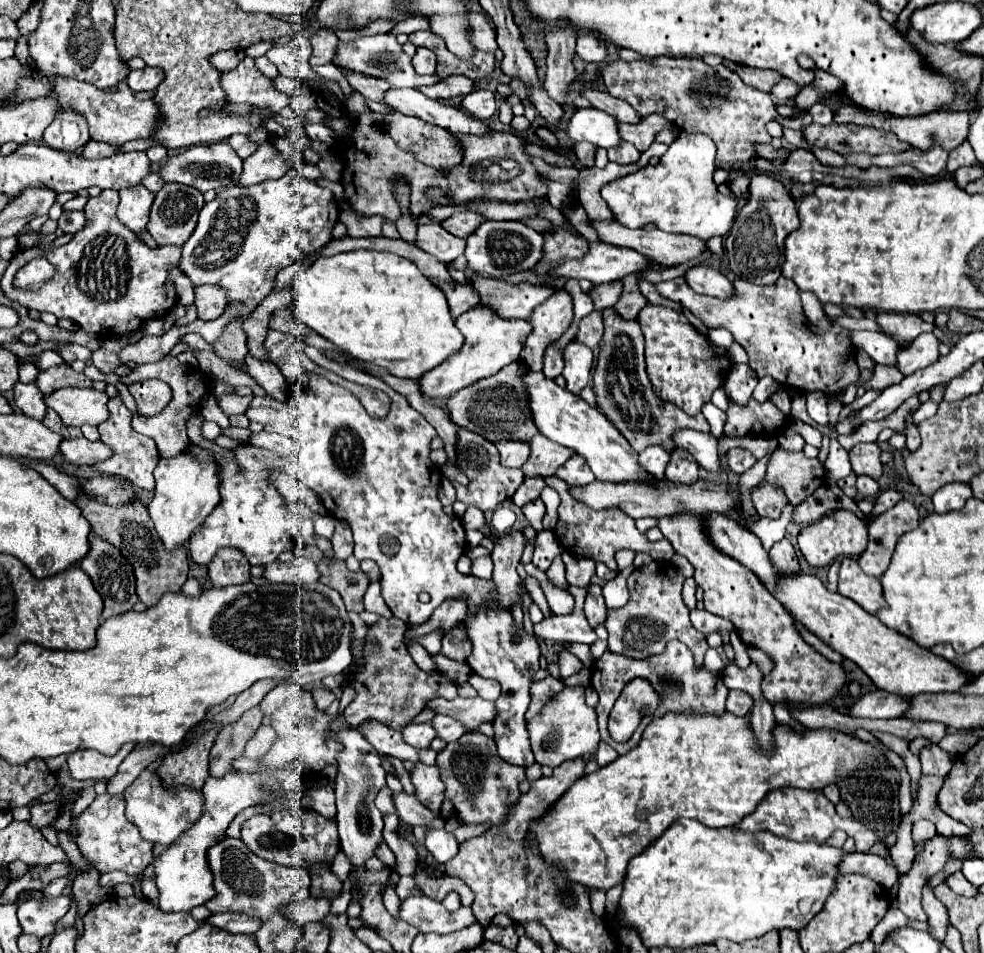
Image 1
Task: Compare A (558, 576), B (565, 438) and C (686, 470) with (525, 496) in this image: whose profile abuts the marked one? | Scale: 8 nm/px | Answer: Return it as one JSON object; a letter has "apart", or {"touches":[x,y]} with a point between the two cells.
{"A":"apart","B":"apart","C":"apart"}

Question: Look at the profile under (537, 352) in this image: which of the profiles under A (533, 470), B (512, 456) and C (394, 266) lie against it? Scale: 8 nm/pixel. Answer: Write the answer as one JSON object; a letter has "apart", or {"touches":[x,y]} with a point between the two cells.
{"A":"apart","B":"apart","C":"apart"}

